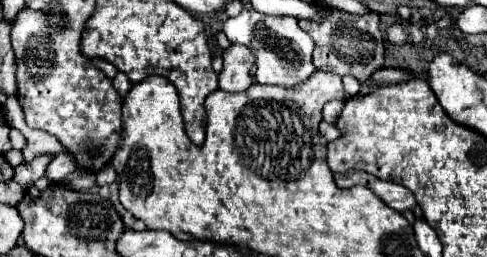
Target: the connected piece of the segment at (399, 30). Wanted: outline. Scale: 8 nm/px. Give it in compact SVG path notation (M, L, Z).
M395 22L395 24L389 24L387 26L387 40L391 42L391 44L395 44L395 46L399 46L399 44L405 44L407 42L407 28L405 28L405 24L401 24L401 22Z

